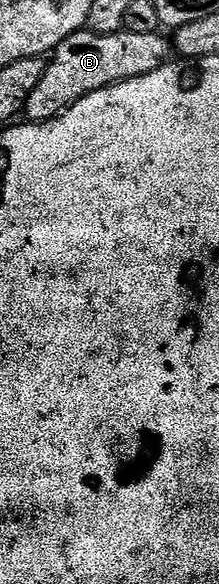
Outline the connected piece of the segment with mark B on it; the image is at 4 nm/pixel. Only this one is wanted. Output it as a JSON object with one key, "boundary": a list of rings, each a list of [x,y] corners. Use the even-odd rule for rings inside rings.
{"boundary":[[[85,29],[66,37],[66,41],[51,52],[42,81],[38,81],[34,93],[30,93],[23,114],[31,122],[44,123],[55,115],[63,115],[67,107],[73,107],[79,99],[98,89],[154,73],[154,69],[163,67],[174,55],[173,44],[169,40],[167,43],[162,36],[160,33],[130,33],[126,30],[103,35]]]}

